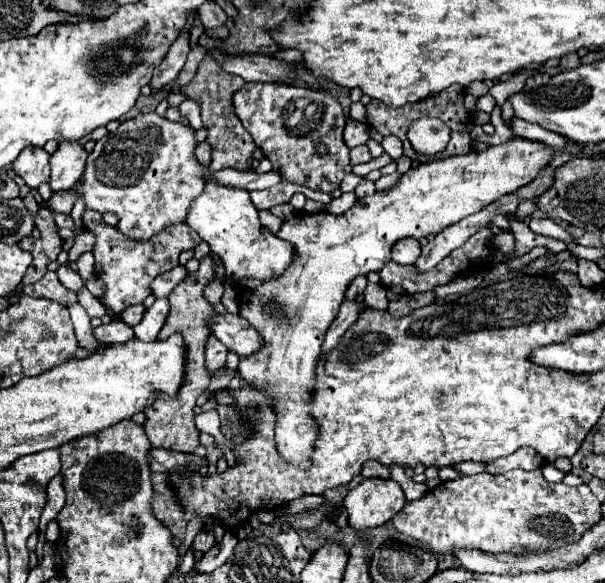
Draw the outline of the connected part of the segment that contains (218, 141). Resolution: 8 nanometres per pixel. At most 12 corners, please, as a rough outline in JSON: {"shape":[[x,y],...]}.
{"shape":[[207,53],[183,95],[201,103],[211,171],[251,169],[255,143],[233,111],[243,79]]}

